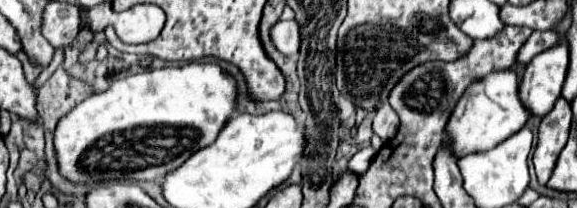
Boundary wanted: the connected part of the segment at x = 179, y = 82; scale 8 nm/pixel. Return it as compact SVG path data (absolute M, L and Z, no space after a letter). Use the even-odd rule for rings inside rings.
M185 63L181 67L149 69L131 77L117 79L107 91L85 99L55 131L55 153L59 171L73 183L97 183L109 179L159 181L181 167L195 151L211 145L229 117L237 113L237 81L217 63Z

